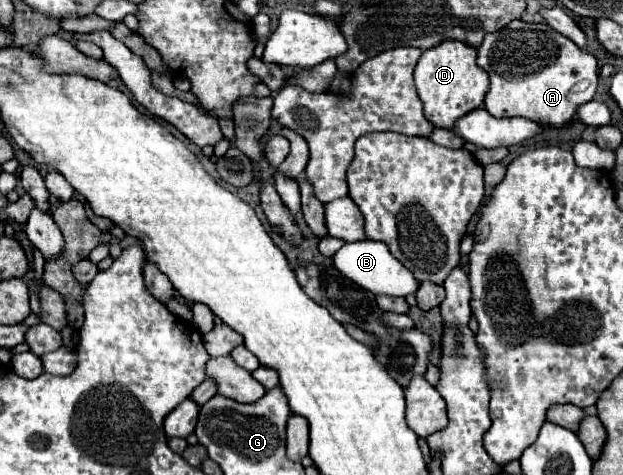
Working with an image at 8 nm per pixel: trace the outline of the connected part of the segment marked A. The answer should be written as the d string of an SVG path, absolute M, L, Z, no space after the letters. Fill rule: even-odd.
M514 20L506 28L486 34L478 48L478 66L494 68L488 72L490 92L484 100L484 108L492 116L522 116L548 128L566 128L574 120L576 108L590 102L598 86L596 58L548 24Z

